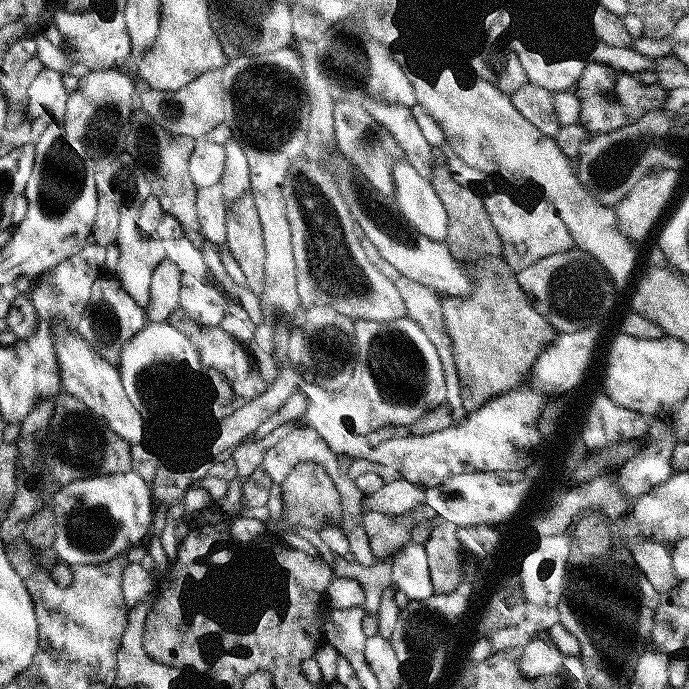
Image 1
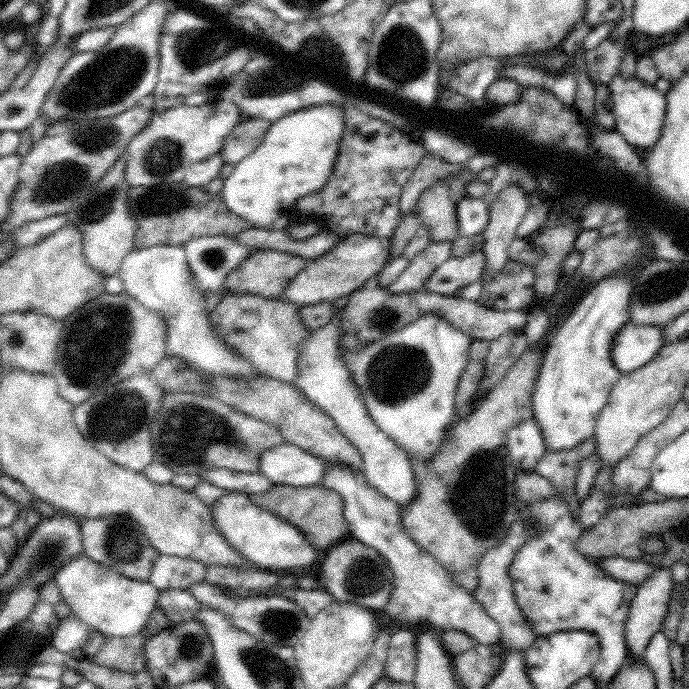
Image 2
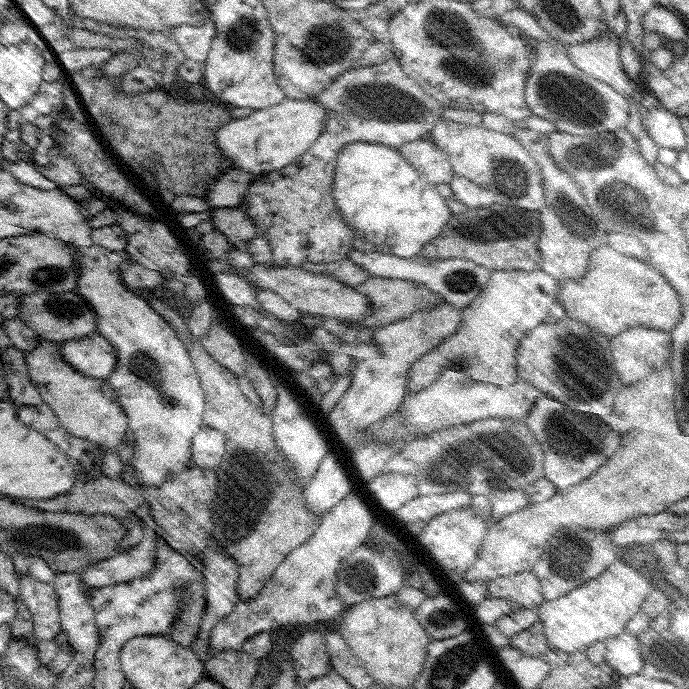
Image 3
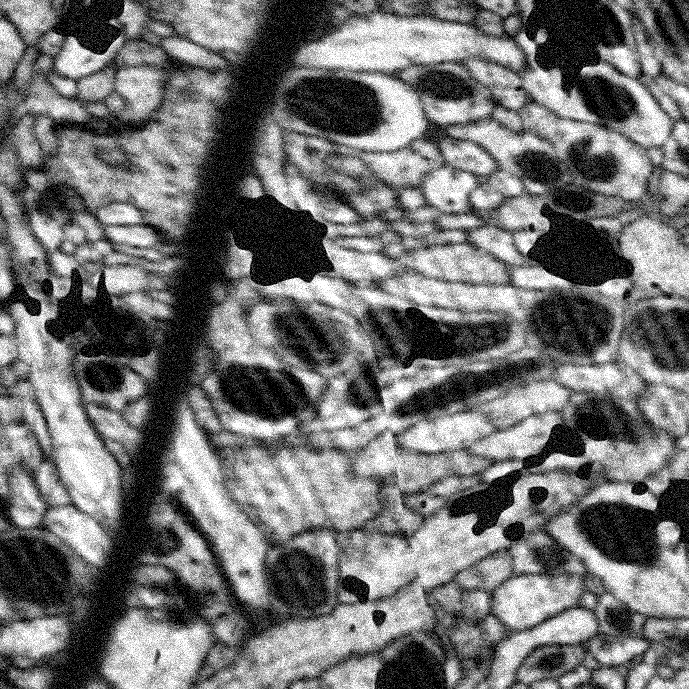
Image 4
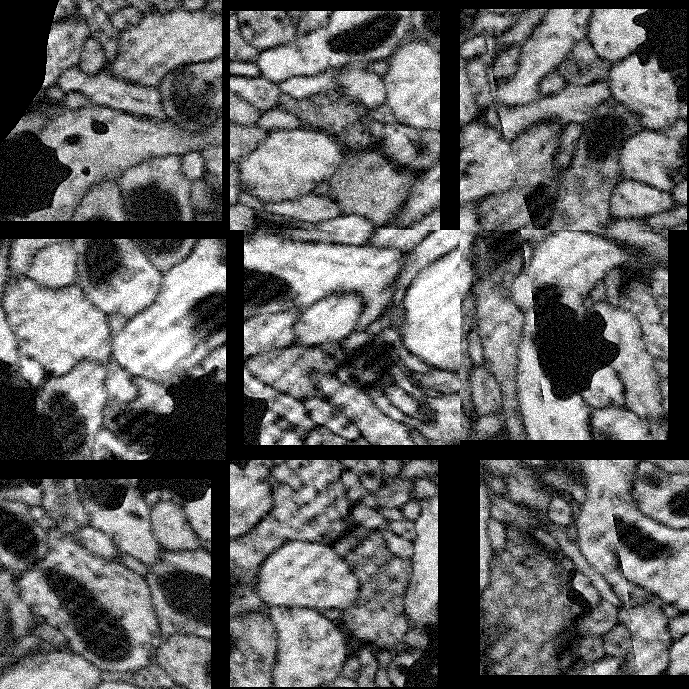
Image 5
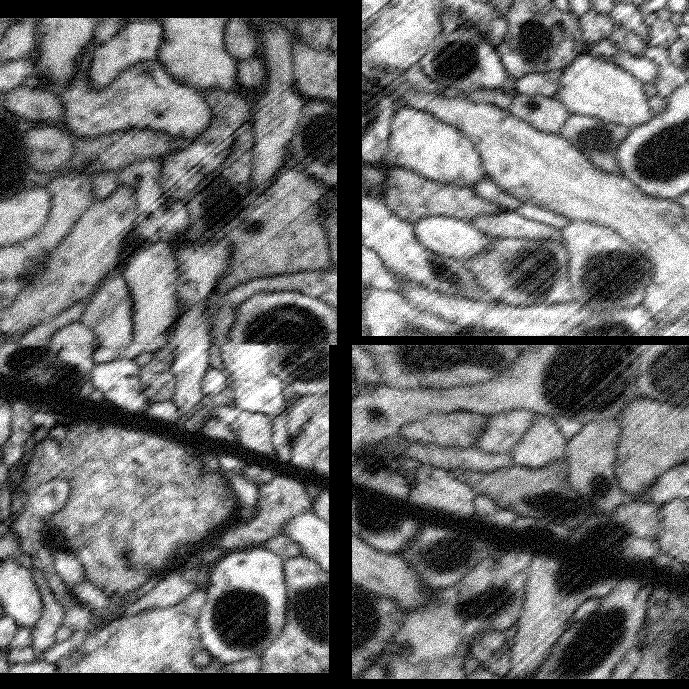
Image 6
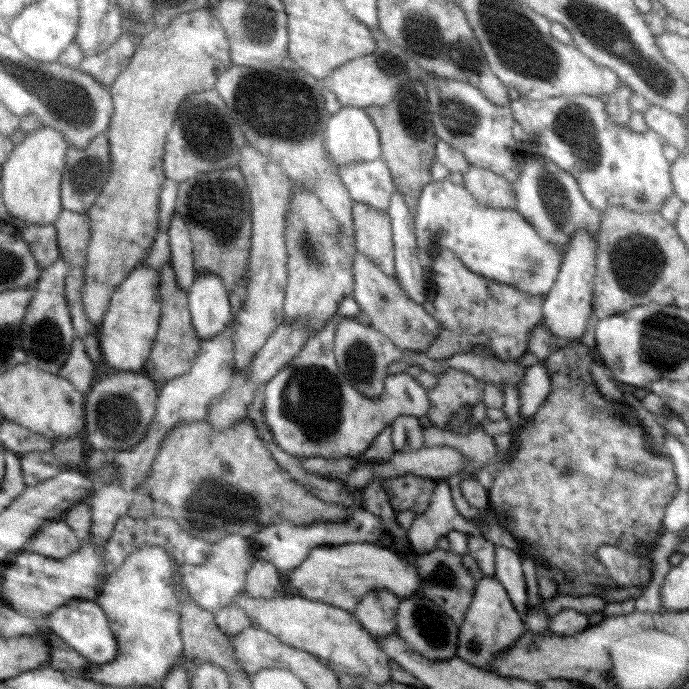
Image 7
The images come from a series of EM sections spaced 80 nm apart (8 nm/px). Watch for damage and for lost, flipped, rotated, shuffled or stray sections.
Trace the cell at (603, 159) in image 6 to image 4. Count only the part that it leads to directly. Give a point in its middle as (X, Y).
(537, 554)

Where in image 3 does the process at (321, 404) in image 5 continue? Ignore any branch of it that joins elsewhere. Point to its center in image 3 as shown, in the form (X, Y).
(344, 271)

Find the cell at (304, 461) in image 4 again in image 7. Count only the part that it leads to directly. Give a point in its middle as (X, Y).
(213, 483)

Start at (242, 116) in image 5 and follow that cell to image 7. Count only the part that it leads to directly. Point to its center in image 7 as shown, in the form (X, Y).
(71, 230)

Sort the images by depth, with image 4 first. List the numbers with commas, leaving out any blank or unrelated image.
4, 1, 6, 7, 2, 3, 5

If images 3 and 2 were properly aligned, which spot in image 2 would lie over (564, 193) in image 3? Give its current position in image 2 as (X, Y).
(114, 171)

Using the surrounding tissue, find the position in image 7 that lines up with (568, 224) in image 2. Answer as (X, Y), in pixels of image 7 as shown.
(470, 524)

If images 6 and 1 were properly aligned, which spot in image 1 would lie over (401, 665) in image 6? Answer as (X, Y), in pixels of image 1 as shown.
(20, 399)

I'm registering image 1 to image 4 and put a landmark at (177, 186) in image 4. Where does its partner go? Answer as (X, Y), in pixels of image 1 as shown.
(260, 639)

